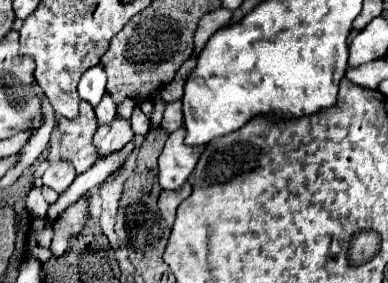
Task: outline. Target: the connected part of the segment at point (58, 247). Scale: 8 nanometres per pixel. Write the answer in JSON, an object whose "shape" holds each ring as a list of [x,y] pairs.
{"shape":[[[80,197],[74,205],[70,205],[62,213],[60,221],[56,223],[54,239],[52,239],[52,245],[50,245],[52,257],[60,257],[66,251],[68,239],[82,231],[86,217],[88,217],[88,201],[86,201],[86,197]]]}

